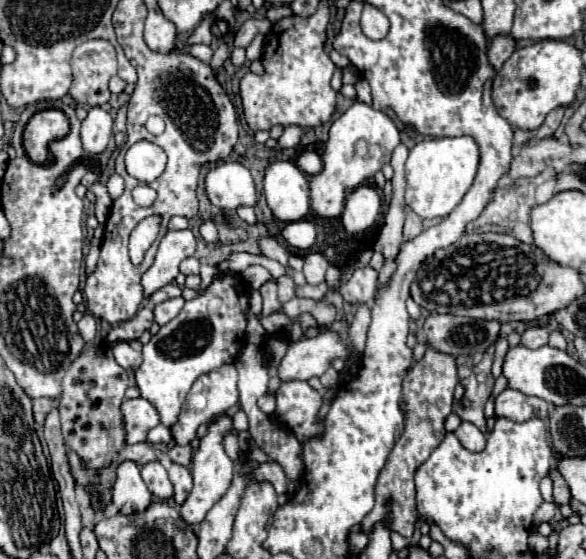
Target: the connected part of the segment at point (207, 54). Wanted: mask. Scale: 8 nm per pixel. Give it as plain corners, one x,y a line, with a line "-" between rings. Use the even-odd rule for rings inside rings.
197,44
197,46
189,46
189,54
195,56
197,60
203,60
203,62
209,62
211,56
213,56
213,50
209,46
203,46
203,44

